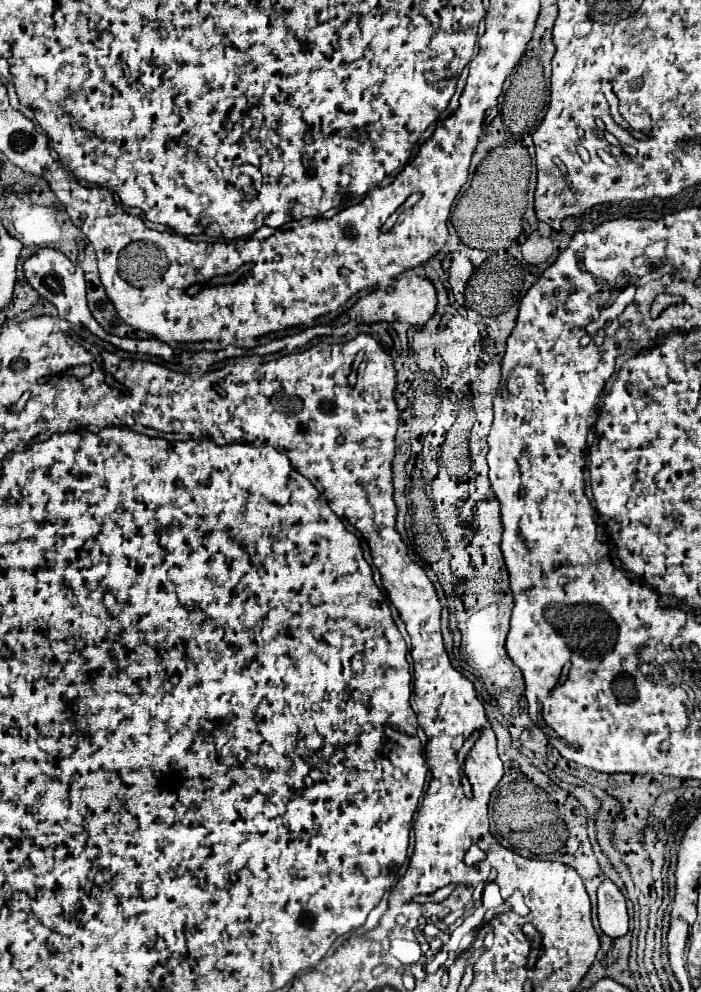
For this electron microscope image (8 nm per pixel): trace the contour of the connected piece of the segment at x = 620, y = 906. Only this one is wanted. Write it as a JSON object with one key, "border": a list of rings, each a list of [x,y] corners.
{"border":[[[611,881],[601,883],[597,897],[599,897],[599,923],[601,925],[629,925],[625,897]]]}

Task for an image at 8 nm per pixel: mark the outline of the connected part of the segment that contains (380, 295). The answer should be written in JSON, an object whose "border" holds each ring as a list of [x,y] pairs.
{"border":[[[401,275],[399,279],[395,279],[391,283],[391,287],[387,289],[377,289],[367,293],[365,297],[361,297],[351,309],[349,309],[349,317],[355,323],[379,323],[379,321],[401,321],[401,323],[411,323],[411,325],[425,325],[437,307],[437,293],[435,287],[429,279],[419,277],[419,275]]]}

